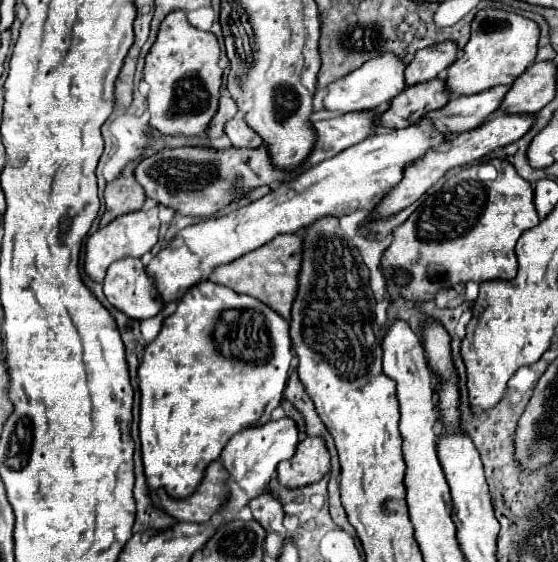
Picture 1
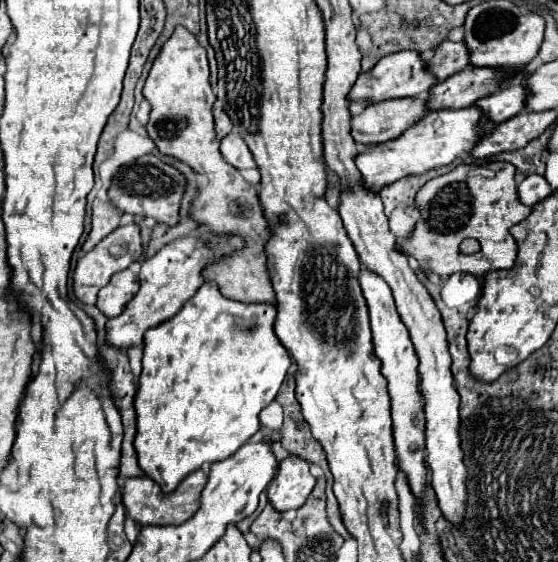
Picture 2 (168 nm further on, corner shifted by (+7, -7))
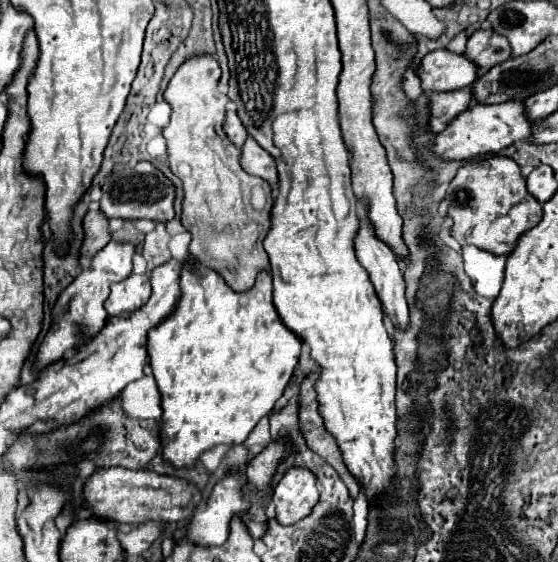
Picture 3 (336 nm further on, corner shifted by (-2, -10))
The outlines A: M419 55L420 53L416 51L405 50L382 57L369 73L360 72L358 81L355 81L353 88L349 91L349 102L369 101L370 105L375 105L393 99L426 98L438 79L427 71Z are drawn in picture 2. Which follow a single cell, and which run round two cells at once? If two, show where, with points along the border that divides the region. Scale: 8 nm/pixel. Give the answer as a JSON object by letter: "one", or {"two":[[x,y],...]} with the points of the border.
{"A":"one"}

